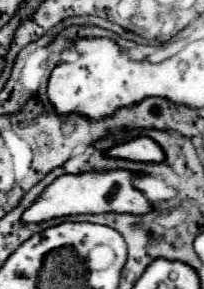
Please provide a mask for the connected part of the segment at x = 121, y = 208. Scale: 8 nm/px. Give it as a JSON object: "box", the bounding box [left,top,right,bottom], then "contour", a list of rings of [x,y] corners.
{"box":[23,171,151,223],"contour":[[[107,171],[107,173],[81,173],[81,175],[63,175],[55,179],[43,195],[23,213],[25,223],[41,223],[53,217],[77,214],[133,213],[143,215],[151,211],[149,201],[131,185],[129,171]]]}

